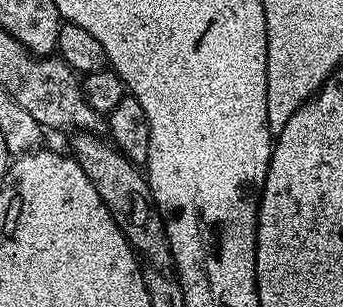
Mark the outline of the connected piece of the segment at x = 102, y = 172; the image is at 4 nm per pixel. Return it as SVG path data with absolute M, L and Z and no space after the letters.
M79 132L74 135L71 142L70 153L76 162L79 163L81 172L89 176L89 184L97 188L97 196L109 208L113 220L123 230L127 237L127 243L131 245L136 255L148 267L167 268L172 265L171 249L167 239L167 229L163 223L163 215L160 214L157 204L151 195L151 189L147 186L144 171L134 162L119 153L114 145L111 145L105 138L98 138L100 135L95 132Z

